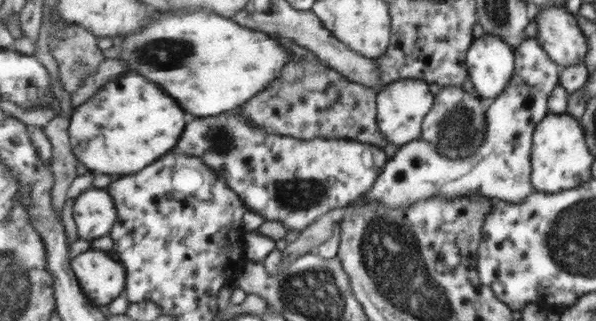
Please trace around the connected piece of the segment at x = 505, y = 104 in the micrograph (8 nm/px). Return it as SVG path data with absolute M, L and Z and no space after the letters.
M538 38L524 40L514 50L515 76L506 91L490 101L487 108L487 136L474 155L464 159L452 159L440 152L438 145L421 136L410 144L400 146L398 153L390 158L384 171L375 181L374 187L346 208L330 212L334 221L344 221L347 211L357 204L379 203L390 209L407 207L420 200L444 195L450 198L480 193L490 200L498 198L512 203L523 202L533 192L532 175L532 132L535 125L547 115L547 97L556 88L562 67L547 56Z

